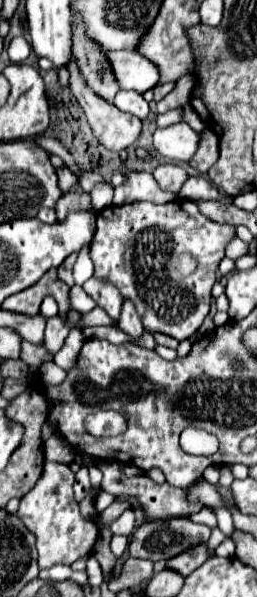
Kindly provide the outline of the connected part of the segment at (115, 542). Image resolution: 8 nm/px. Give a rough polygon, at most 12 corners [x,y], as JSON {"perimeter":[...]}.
{"perimeter":[[114,535],[110,549],[115,555],[123,555],[129,545],[126,536]]}

